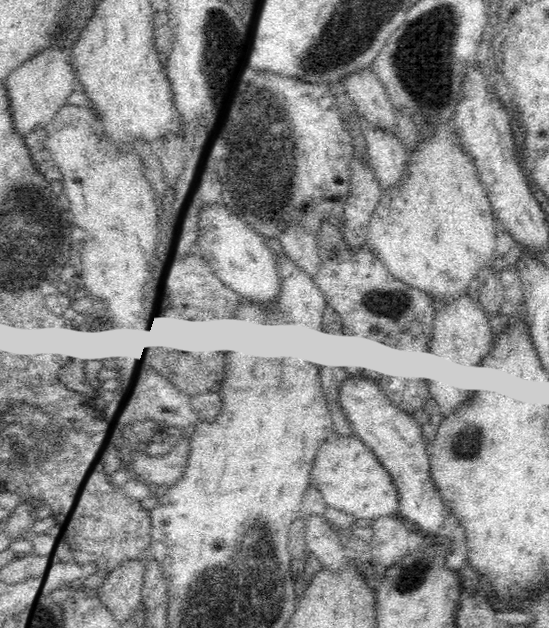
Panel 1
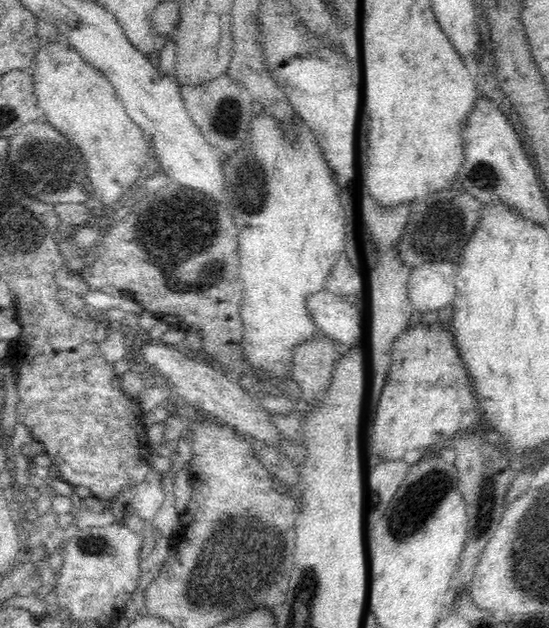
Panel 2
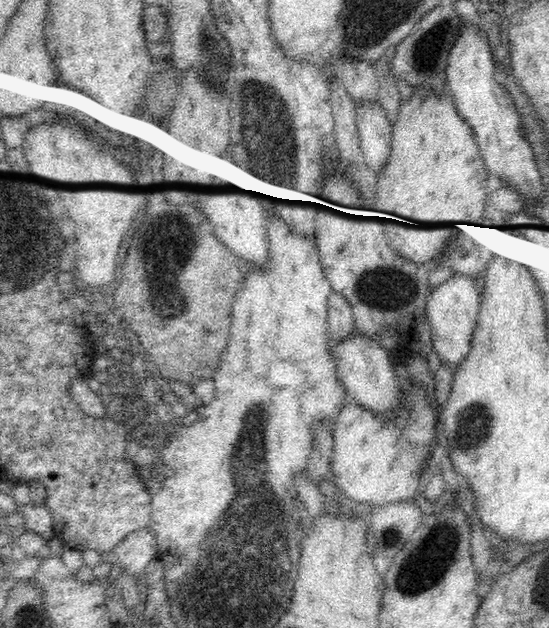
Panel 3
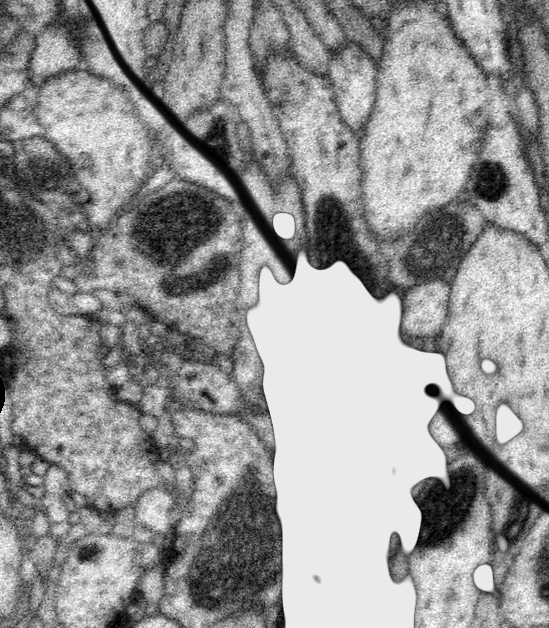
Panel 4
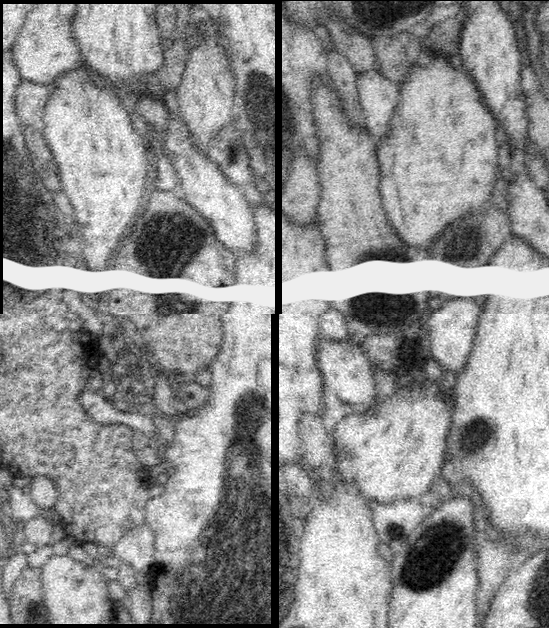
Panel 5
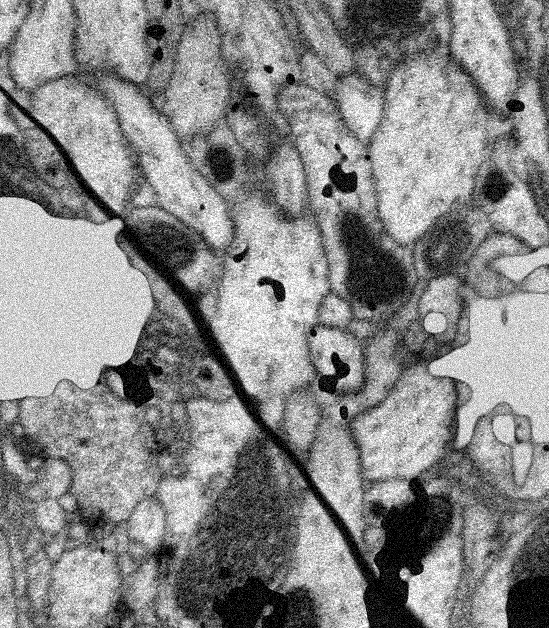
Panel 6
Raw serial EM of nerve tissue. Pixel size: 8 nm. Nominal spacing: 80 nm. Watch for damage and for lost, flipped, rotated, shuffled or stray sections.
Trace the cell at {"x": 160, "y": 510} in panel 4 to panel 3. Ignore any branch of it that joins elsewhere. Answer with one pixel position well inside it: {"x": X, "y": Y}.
{"x": 137, "y": 550}

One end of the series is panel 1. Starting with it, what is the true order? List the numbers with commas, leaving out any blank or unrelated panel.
1, 3, 5, 6, 4, 2

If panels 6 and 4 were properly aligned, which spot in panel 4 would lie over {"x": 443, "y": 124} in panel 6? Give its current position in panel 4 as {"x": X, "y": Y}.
{"x": 440, "y": 119}

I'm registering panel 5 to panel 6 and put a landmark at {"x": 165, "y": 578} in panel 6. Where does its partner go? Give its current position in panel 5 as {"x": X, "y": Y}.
{"x": 159, "y": 590}

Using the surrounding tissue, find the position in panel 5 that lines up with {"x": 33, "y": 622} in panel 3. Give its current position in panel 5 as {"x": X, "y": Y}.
{"x": 39, "y": 614}

